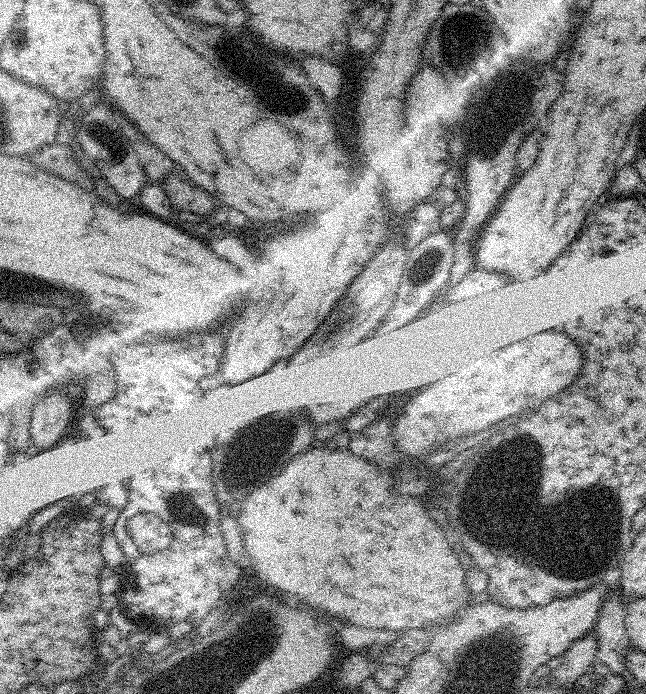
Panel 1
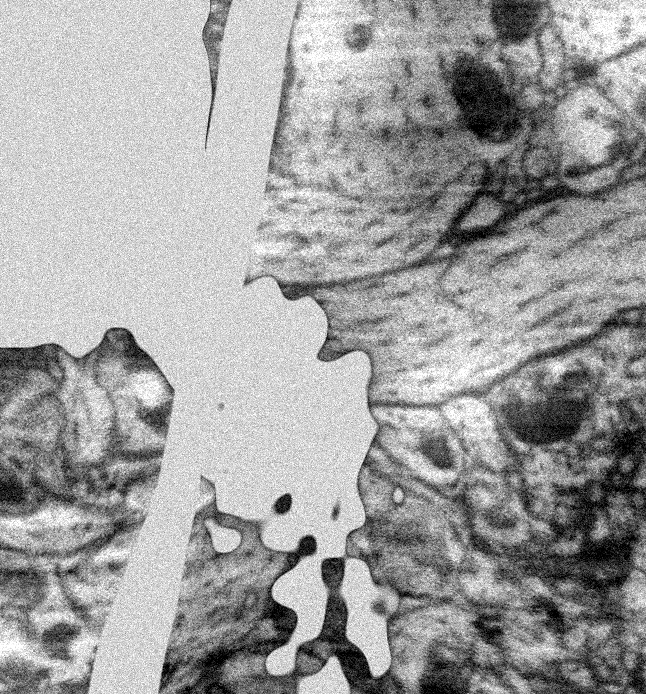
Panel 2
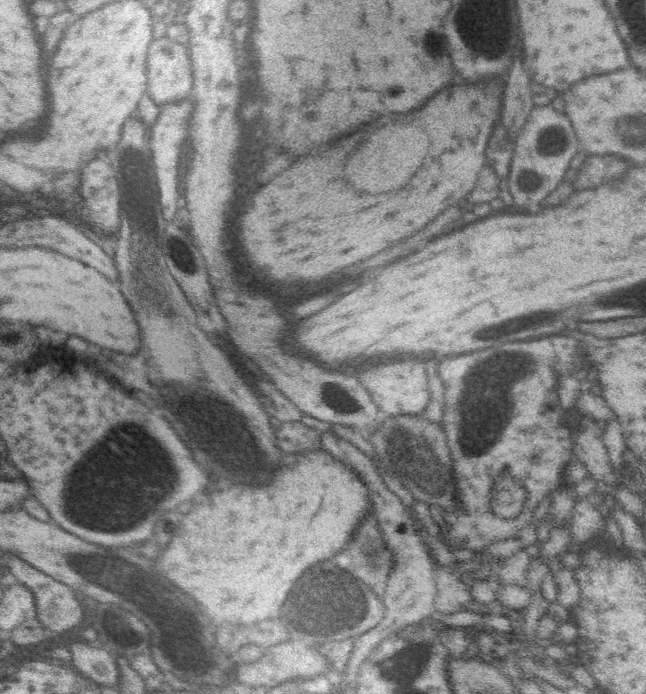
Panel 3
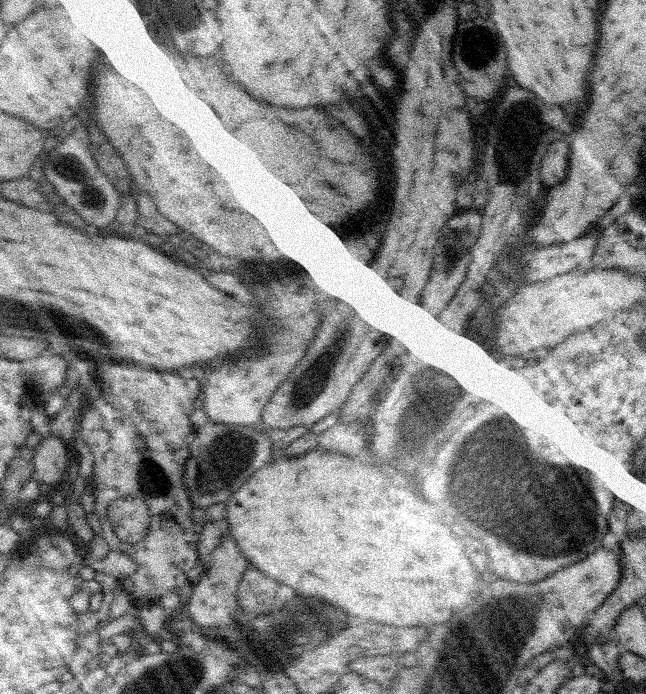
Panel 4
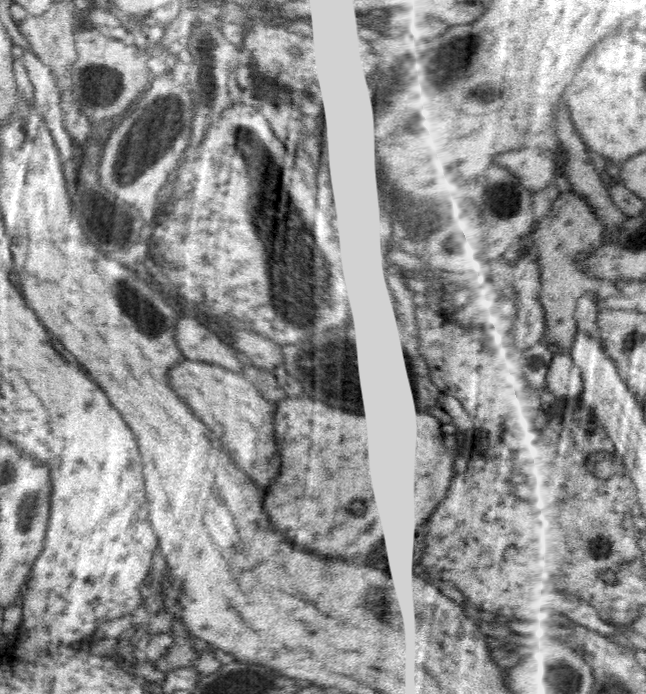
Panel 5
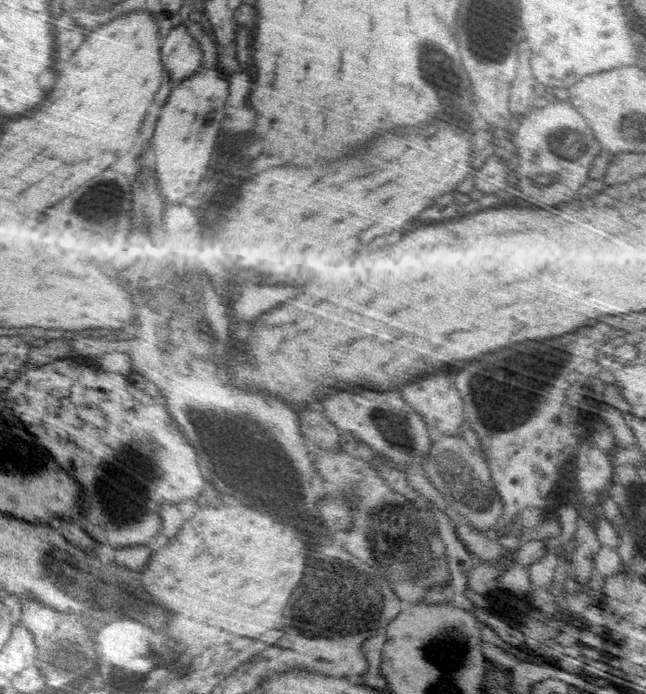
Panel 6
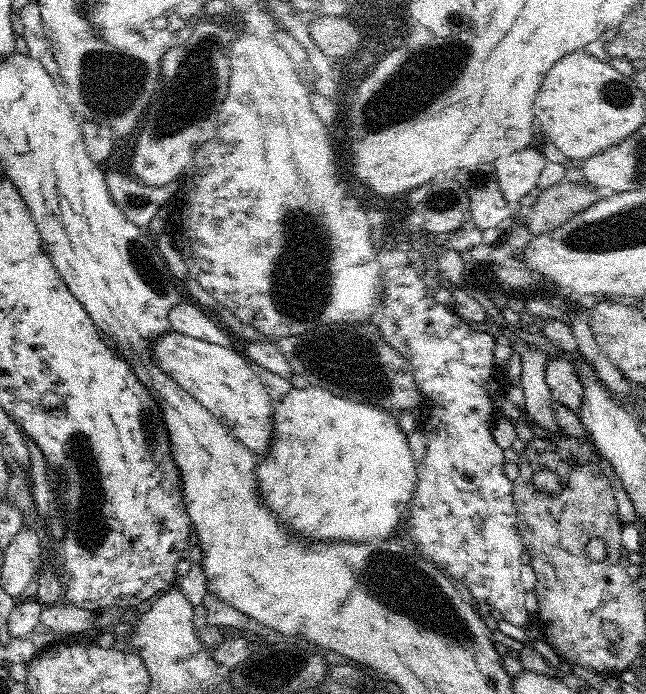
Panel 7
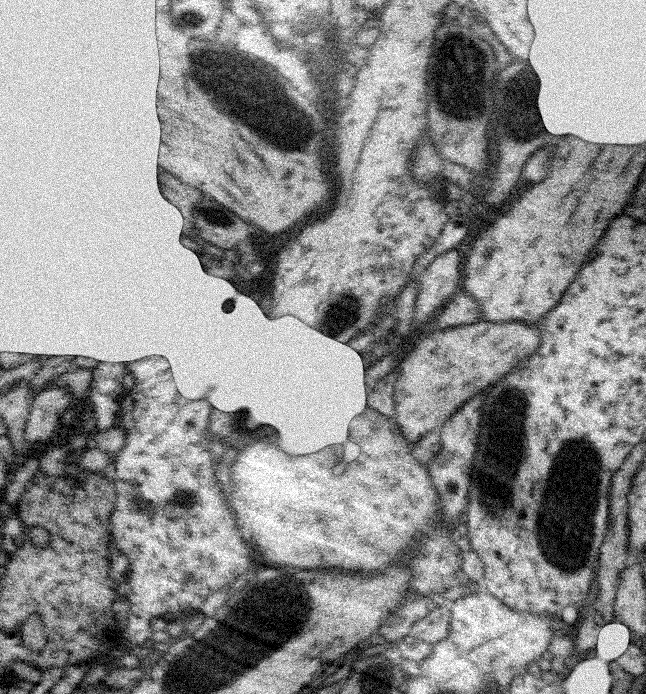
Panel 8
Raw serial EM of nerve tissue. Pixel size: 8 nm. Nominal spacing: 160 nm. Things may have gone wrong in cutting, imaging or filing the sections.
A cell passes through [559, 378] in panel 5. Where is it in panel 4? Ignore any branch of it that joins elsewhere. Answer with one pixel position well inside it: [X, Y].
[51, 461]

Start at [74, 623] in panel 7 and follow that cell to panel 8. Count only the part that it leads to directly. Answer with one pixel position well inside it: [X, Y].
[613, 553]

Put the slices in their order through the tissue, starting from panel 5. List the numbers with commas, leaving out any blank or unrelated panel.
5, 7, 8, 1, 4, 3, 6, 2

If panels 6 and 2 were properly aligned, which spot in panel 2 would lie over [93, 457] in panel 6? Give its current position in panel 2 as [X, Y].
[75, 486]

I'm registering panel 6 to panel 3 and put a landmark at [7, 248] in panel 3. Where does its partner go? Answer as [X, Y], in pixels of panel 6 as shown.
[7, 262]

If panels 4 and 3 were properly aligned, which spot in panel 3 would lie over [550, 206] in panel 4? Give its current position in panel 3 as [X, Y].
[111, 220]

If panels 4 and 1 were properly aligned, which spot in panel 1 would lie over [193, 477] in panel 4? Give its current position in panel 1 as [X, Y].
[208, 487]

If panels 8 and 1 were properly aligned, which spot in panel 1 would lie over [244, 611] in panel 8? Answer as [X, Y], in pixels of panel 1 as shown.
[236, 625]

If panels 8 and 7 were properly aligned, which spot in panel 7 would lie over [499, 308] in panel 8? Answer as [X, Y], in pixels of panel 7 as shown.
[133, 301]

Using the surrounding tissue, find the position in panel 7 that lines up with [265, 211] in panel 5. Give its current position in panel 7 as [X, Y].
[284, 199]

